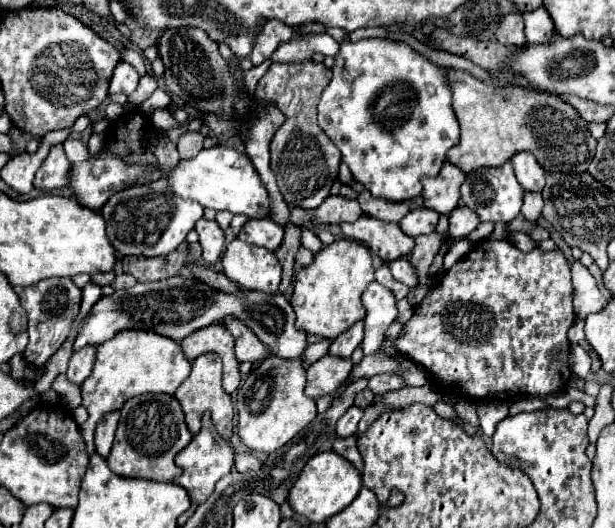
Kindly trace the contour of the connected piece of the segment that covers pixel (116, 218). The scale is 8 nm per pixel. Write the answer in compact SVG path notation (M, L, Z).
M159 180L153 184L141 184L133 188L125 188L117 192L117 196L109 196L111 200L101 208L101 216L107 224L107 238L119 256L165 256L177 250L189 230L195 228L195 222L203 216L203 208L193 200L177 198L167 188L169 182Z

